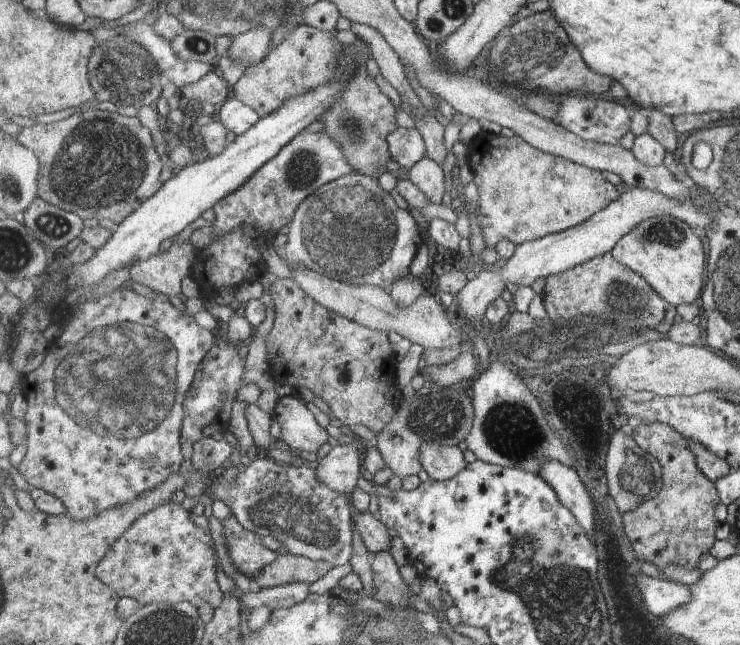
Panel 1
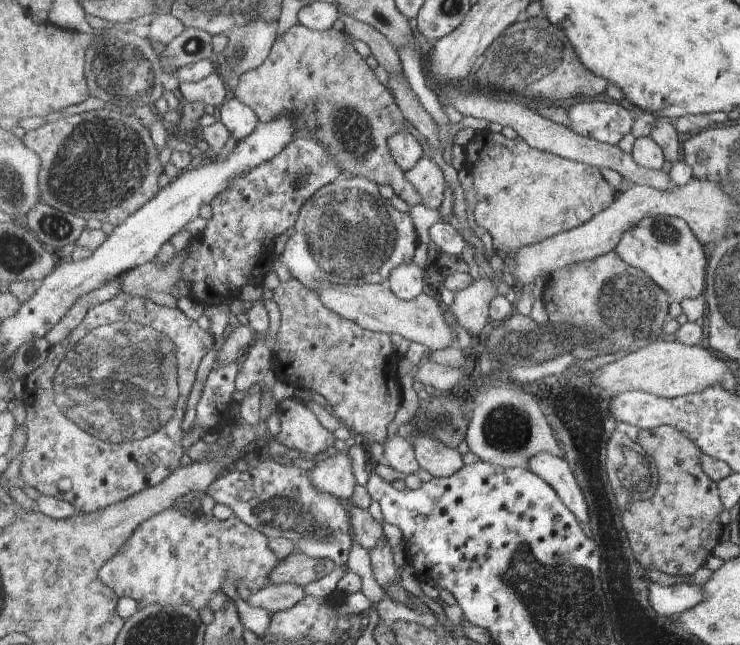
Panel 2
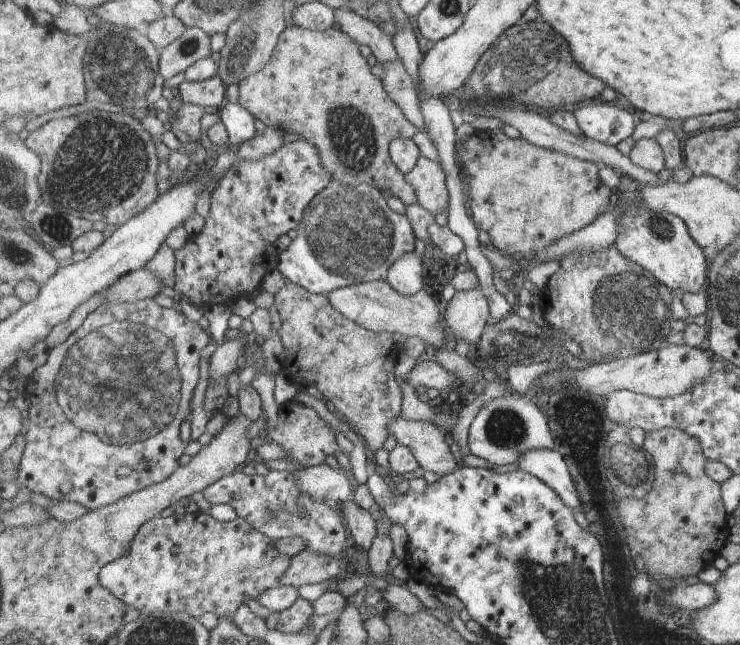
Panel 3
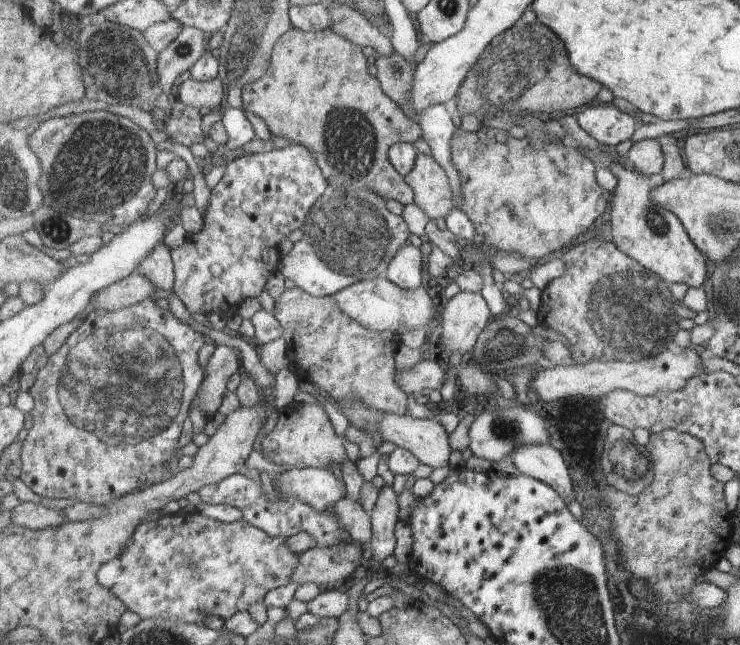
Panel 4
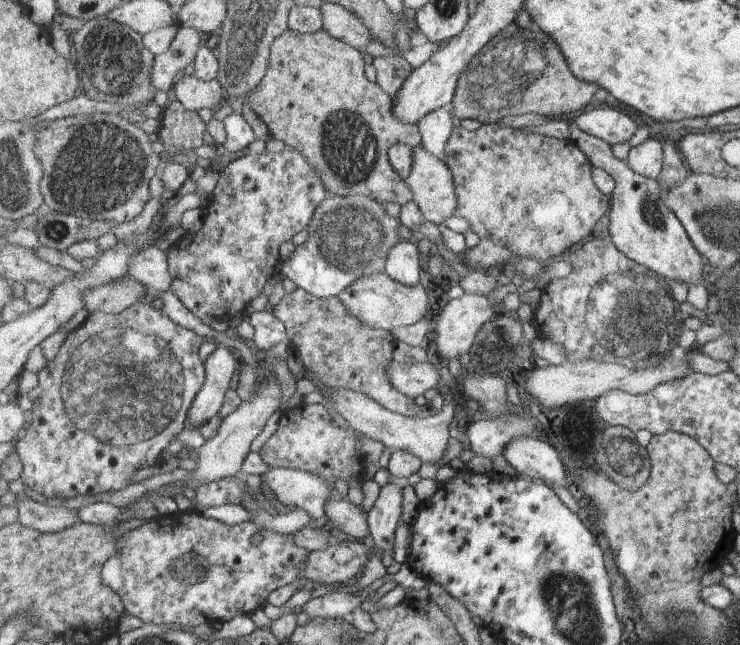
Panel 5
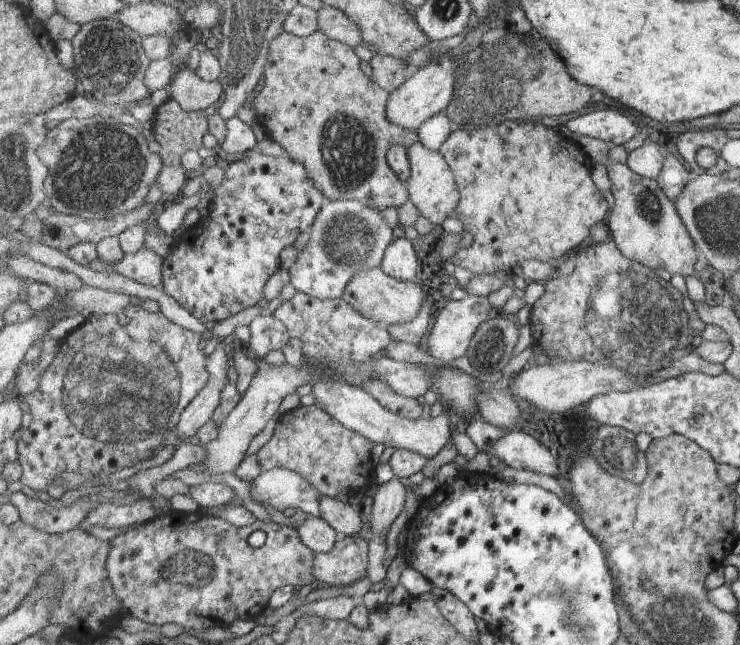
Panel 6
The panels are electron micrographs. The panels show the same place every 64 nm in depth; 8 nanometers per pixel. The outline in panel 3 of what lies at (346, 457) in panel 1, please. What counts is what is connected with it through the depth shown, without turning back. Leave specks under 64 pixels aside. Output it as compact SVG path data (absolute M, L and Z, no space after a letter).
M320 464L292 473L299 482L299 490L307 492L313 500L343 504L354 498L356 490L342 466L333 468L329 464Z

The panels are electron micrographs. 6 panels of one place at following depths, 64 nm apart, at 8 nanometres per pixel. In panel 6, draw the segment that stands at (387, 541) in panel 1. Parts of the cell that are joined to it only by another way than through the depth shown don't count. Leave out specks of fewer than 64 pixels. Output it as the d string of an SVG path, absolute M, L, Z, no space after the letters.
M318 497L320 517L328 522L337 532L346 536L355 536L363 528L363 518L359 511L348 502L340 502L335 497Z

